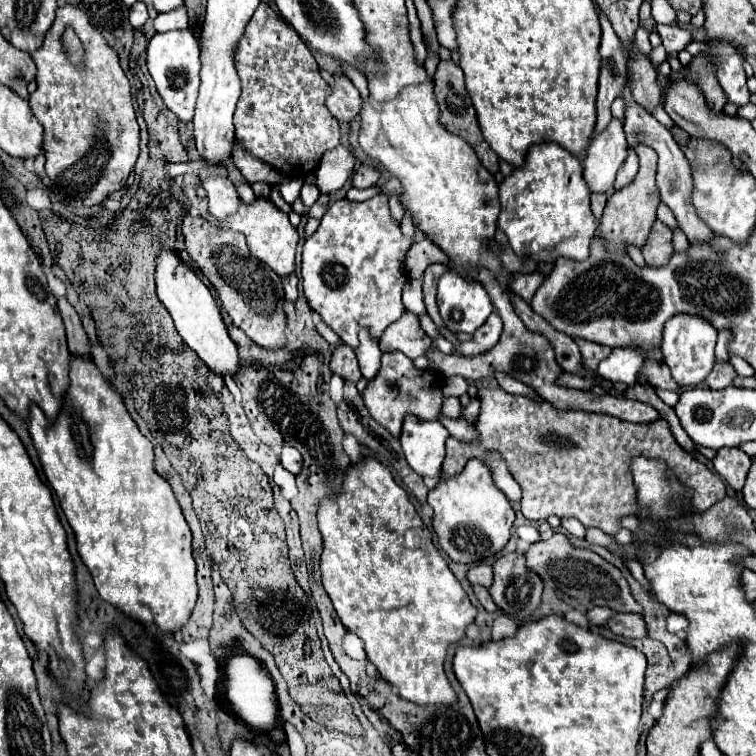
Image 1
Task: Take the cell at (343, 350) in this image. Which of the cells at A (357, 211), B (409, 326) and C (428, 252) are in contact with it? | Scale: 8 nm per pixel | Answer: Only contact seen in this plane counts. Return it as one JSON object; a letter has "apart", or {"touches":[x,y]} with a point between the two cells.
{"A":{"touches":[348,344]},"B":"apart","C":"apart"}

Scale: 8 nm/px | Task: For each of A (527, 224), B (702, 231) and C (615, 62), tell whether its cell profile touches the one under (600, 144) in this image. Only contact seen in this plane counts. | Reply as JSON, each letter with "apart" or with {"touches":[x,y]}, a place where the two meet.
{"A":{"touches":[583,177]},"B":{"touches":[625,135]},"C":{"touches":[605,128]}}

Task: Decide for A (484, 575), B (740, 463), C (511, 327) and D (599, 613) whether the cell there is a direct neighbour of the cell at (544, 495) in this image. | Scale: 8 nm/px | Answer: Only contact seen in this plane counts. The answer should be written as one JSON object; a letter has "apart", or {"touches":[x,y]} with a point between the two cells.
{"A":"apart","B":{"touches":[720,477]},"C":{"touches":[599,412]},"D":"apart"}

